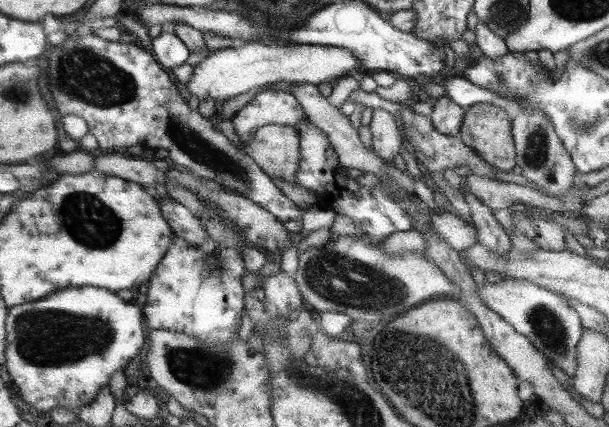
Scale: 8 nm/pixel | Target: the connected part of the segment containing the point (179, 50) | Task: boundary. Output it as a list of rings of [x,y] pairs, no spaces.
[[[166,28],[157,37],[152,39],[152,53],[160,65],[168,66],[168,69],[182,65],[191,56],[191,51],[176,37],[176,34]]]

